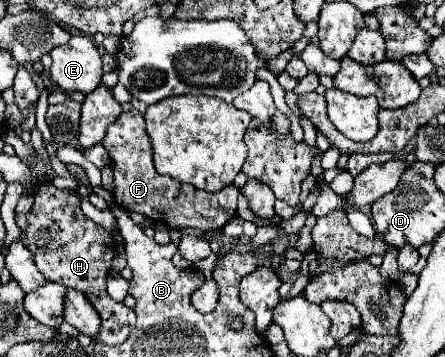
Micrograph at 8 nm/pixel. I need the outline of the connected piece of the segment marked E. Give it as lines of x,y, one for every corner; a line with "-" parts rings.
75,34
67,46
51,52
50,79
63,92
89,94
101,84
101,56
89,36

